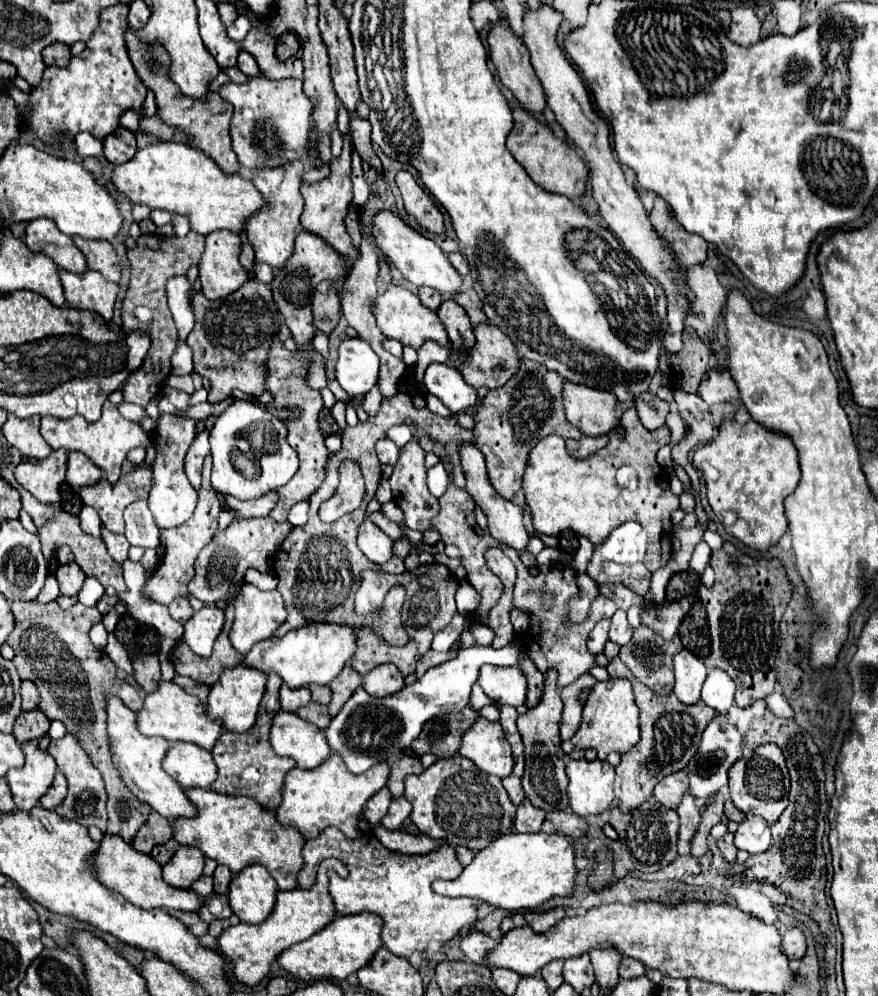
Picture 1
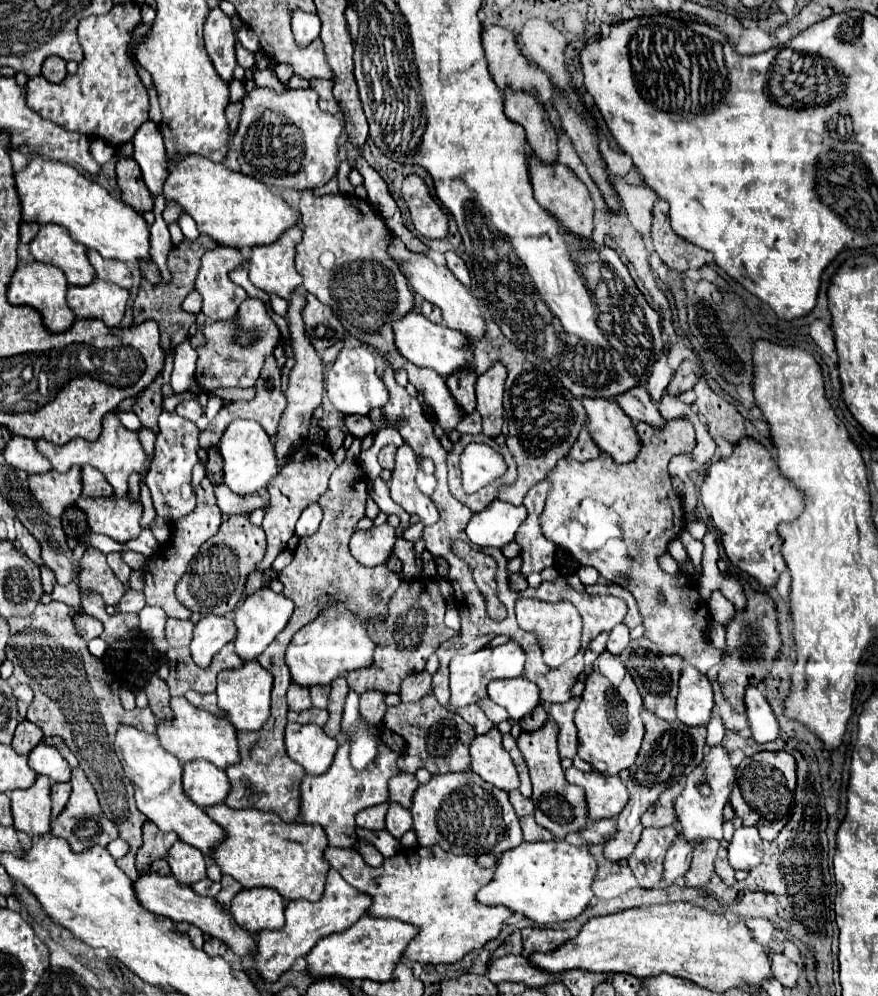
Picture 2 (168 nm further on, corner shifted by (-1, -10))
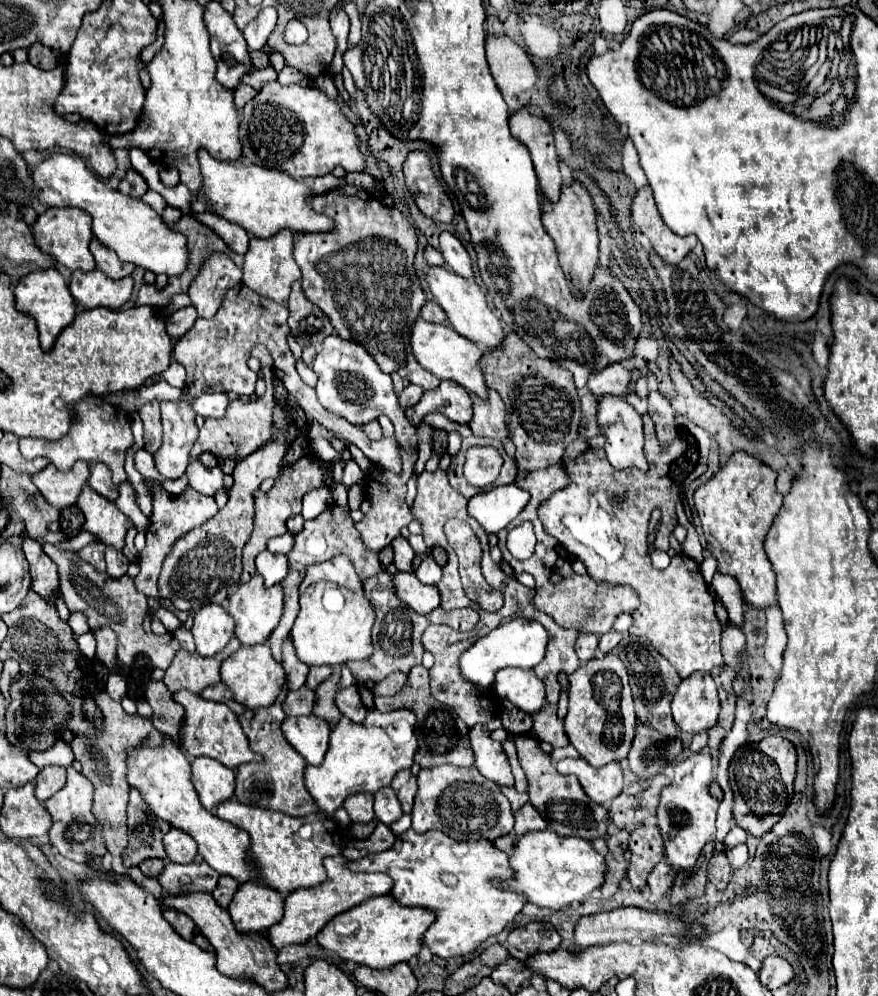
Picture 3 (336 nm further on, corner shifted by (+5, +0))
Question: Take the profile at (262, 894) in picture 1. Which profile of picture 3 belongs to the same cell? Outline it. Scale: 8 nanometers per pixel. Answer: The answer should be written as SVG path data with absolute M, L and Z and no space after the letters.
M245 882L227 910L239 932L265 932L283 918L283 896L261 882Z

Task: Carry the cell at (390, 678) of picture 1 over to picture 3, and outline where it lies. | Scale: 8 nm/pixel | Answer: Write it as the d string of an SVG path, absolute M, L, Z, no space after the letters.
M339 686L339 692L335 696L335 704L341 710L341 714L347 716L349 720L353 720L353 722L363 722L365 720L367 708L363 706L359 690L355 686L351 686L351 688Z

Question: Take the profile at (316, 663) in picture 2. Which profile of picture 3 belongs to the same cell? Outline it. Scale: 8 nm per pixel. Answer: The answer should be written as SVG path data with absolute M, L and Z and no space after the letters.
M335 556L323 564L313 564L301 582L301 612L291 630L297 656L307 666L337 666L347 660L365 660L373 652L371 628L375 612L365 598L349 556Z

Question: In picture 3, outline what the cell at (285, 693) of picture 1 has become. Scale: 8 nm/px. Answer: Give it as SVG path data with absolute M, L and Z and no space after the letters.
M287 638L283 644L283 668L289 678L289 690L299 690L305 684L309 666L295 656L295 646L291 644L291 638Z

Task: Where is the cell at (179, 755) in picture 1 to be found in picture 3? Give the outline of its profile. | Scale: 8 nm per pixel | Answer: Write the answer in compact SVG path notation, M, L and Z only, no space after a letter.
M195 758L191 764L191 772L199 800L209 812L213 812L221 802L233 796L235 770L225 768L213 758Z

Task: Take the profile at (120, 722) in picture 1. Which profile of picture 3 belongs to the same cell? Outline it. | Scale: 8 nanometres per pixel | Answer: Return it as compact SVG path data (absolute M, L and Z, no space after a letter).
M167 736L163 738L161 748L147 748L145 742L141 742L139 748L129 754L127 776L129 784L141 792L143 800L159 818L167 820L171 826L193 836L193 840L199 844L199 854L215 872L223 876L235 876L239 884L249 880L259 880L257 866L253 860L249 860L249 842L251 842L249 834L233 826L231 822L217 818L215 814L207 812L201 806L197 792L191 784L189 760L183 754L183 750L175 746Z

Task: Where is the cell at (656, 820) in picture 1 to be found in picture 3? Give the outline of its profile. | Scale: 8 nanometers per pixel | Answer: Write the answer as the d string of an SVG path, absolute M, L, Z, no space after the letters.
M641 826L631 832L629 850L633 852L629 862L629 882L633 890L643 890L647 886L647 876L663 858L663 842L657 826Z

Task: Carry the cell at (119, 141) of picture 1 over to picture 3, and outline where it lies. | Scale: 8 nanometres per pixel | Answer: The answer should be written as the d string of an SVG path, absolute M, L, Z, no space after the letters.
M133 168L125 174L125 178L119 184L119 192L127 194L127 196L133 196L133 198L141 198L147 190L149 190L149 186L147 186L145 178Z

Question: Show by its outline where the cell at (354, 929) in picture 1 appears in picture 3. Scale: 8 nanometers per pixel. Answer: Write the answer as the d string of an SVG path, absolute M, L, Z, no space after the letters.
M391 894L381 898L369 898L355 908L335 916L319 934L317 942L341 956L369 968L389 968L399 962L407 962L417 956L423 946L423 934L435 922L435 910L399 904Z

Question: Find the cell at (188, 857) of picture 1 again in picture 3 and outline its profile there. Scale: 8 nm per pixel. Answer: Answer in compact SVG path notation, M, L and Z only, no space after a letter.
M171 828L165 834L163 844L165 844L167 858L177 864L189 864L189 862L193 862L195 854L197 854L195 840L187 832L179 832L179 828Z

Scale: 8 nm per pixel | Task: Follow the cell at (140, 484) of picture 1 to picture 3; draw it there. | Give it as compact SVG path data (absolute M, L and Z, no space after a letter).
M85 486L77 506L85 516L83 528L99 538L103 544L123 550L125 534L133 526L131 520L115 506L115 502L99 496L93 488Z

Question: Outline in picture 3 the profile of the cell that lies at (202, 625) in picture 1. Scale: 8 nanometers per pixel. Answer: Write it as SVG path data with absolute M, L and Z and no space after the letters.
M207 604L205 608L199 608L195 612L191 628L197 652L201 656L217 654L233 638L233 630L235 630L235 620L229 616L229 612L223 610L223 606Z

